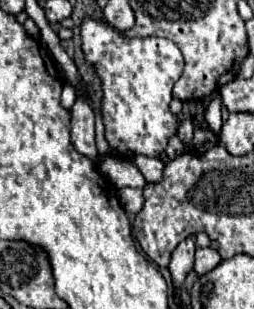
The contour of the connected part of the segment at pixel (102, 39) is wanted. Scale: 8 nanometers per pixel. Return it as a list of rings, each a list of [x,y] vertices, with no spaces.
[[[86,17],[80,25],[82,33],[82,51],[86,63],[90,63],[102,81],[102,121],[104,121],[104,135],[106,141],[116,157],[156,157],[162,155],[170,137],[178,133],[178,117],[170,111],[172,101],[172,87],[180,79],[184,69],[184,57],[178,45],[164,37],[144,37],[144,39],[128,39],[114,27],[110,27],[106,21],[98,21],[92,17]]]

